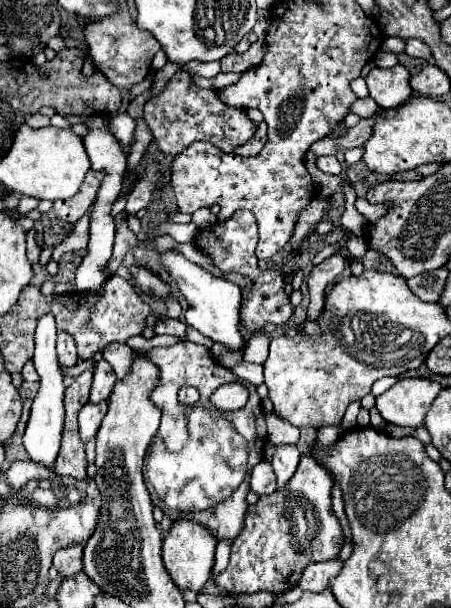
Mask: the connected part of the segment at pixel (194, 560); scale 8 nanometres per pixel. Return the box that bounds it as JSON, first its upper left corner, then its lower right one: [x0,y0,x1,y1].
[163,520,217,592]

